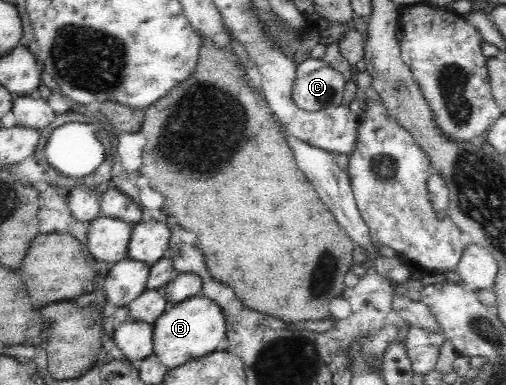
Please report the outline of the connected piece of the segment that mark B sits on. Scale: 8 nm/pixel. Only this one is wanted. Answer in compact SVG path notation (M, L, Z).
M192 296L168 305L153 326L153 353L169 369L211 354L220 340L226 338L226 323L216 302L207 297Z

